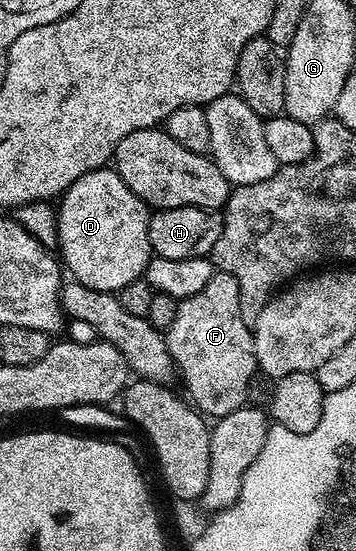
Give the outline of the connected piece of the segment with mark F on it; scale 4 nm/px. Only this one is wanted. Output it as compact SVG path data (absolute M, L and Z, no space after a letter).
M216 270L199 292L179 299L179 304L178 316L166 331L170 356L182 382L184 378L191 405L209 419L225 418L248 402L248 382L258 372L252 327L242 320L238 280Z

